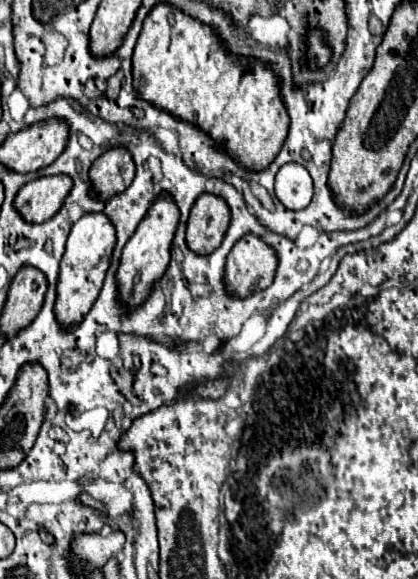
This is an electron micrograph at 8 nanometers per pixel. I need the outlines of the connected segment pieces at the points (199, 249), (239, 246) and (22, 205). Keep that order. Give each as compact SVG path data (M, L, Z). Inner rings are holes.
M202 194L190 210L186 244L194 254L210 254L216 250L228 230L230 210L222 198Z
M248 234L230 250L224 266L224 286L240 298L256 294L272 284L276 272L276 254L260 238Z
M62 174L32 180L20 188L14 208L28 224L46 222L60 210L70 188L72 180Z

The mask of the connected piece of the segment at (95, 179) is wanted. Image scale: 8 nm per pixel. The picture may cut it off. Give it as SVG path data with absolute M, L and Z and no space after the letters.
M112 148L104 152L90 168L92 194L96 198L112 198L112 194L124 192L134 178L134 162L126 148Z

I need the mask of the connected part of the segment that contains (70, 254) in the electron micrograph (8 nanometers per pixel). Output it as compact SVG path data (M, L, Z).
M84 214L72 226L72 232L66 242L66 252L60 262L60 276L56 284L56 306L54 306L56 320L64 330L78 326L80 318L84 318L84 314L88 314L88 310L94 306L106 270L110 266L114 244L116 244L116 232L104 214Z

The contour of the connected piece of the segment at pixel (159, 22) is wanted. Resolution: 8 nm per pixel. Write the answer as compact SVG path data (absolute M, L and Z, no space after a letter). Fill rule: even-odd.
M158 4L146 16L134 48L132 86L152 106L176 114L182 122L196 124L218 150L236 158L244 170L260 172L278 156L290 120L282 106L278 76L260 62L248 64L256 68L242 64L248 62L230 56L208 26L168 4Z

